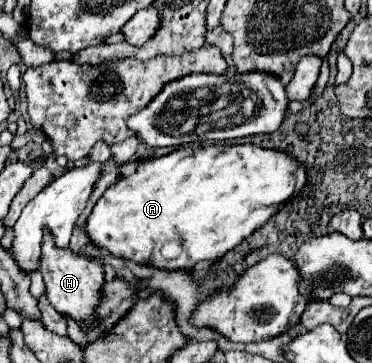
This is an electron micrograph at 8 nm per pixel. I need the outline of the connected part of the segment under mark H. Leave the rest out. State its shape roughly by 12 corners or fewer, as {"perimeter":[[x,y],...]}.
{"perimeter":[[44,234],[50,304],[84,332],[96,324],[104,268]]}

